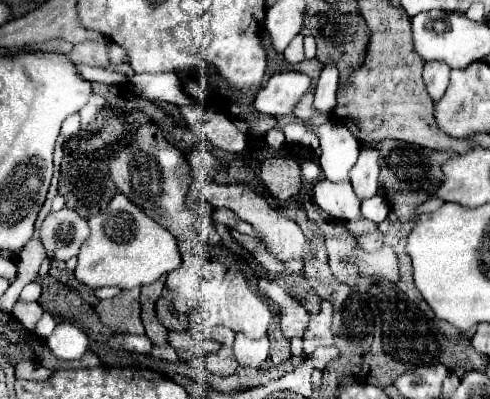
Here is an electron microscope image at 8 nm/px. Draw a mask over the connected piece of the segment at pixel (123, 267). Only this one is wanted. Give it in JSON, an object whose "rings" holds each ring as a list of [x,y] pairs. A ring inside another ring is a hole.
{"rings":[[[117,194],[105,212],[89,218],[89,228],[91,234],[81,246],[77,268],[73,272],[75,278],[89,288],[119,286],[121,290],[131,290],[135,286],[151,284],[181,266],[181,256],[173,234],[143,214],[123,194]]]}

